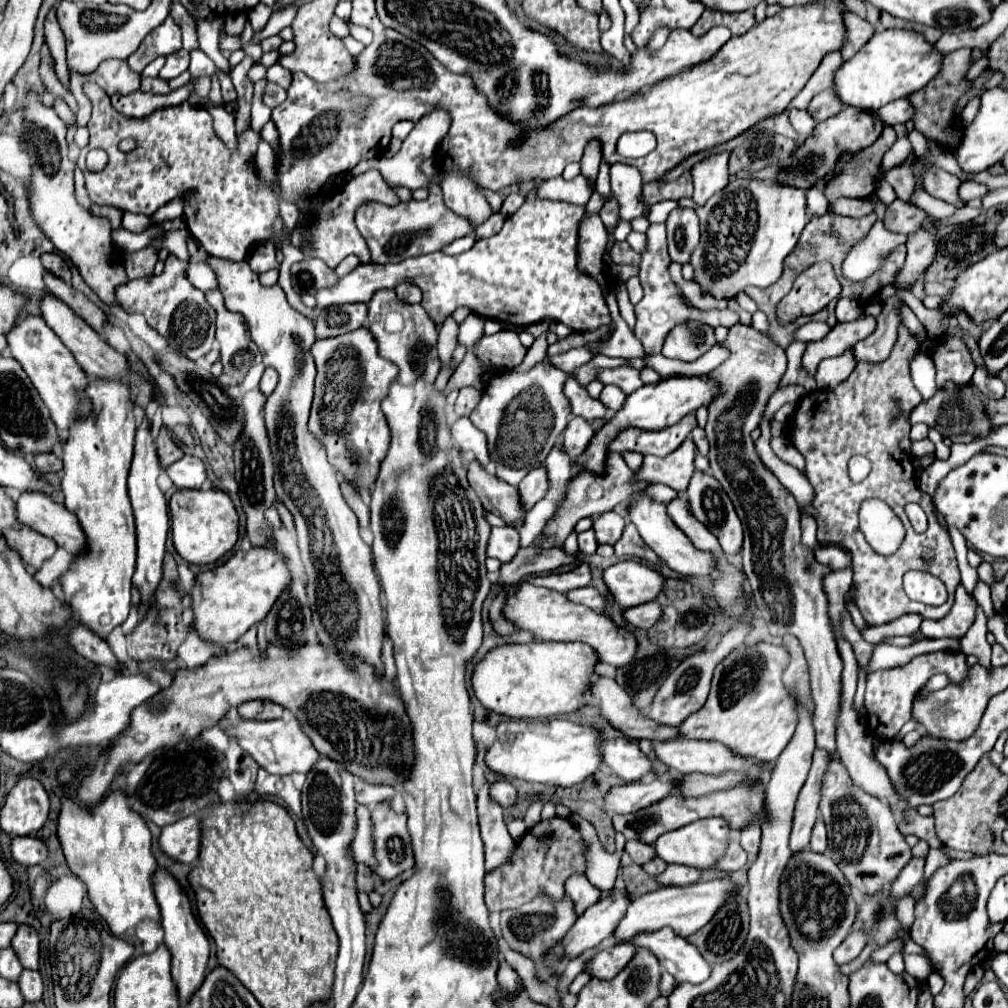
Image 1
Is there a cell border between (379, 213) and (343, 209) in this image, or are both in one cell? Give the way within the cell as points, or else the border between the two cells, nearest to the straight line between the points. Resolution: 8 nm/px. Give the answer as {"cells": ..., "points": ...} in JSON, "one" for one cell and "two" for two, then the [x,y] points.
{"cells":"two","points":[[369,263],[369,247],[354,223],[355,208],[358,208],[366,201],[373,200],[391,206],[396,206],[400,202]]}

